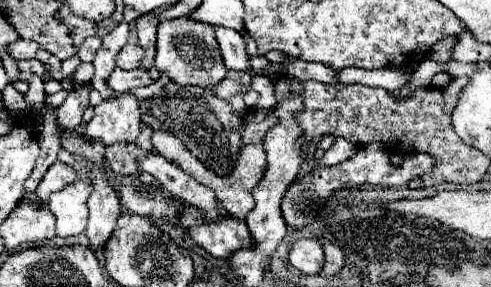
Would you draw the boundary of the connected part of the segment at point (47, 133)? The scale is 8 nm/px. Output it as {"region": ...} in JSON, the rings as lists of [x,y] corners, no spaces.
{"region":[[[54,111],[44,113],[44,123],[42,123],[42,131],[40,131],[38,141],[40,141],[40,157],[36,159],[36,167],[34,167],[32,175],[24,183],[24,197],[30,195],[32,191],[36,191],[36,187],[42,181],[44,173],[56,161],[58,151],[62,149],[60,137],[56,135],[56,117],[54,117]]]}

